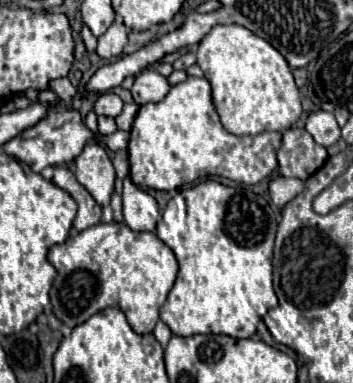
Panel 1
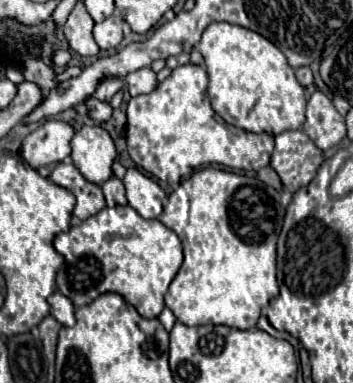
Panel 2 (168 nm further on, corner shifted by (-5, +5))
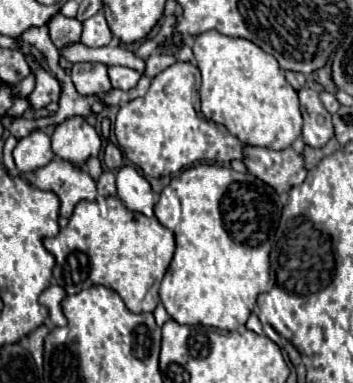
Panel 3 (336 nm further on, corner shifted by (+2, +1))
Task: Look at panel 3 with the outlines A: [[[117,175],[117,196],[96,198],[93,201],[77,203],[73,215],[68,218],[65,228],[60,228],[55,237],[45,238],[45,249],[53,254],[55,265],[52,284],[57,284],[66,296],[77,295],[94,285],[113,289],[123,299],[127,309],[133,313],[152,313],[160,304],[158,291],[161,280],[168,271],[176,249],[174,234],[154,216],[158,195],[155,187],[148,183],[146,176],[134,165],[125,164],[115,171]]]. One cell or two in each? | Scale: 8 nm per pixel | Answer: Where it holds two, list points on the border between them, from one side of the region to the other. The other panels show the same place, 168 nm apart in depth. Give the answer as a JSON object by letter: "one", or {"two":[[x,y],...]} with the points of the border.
{"A":{"two":[[117,195],[130,210],[147,216],[154,216]]}}

